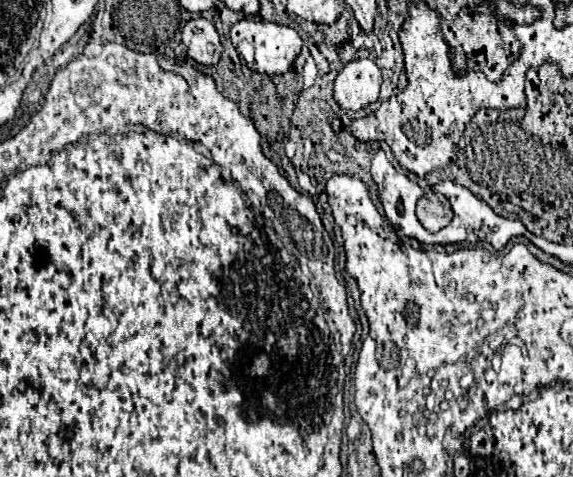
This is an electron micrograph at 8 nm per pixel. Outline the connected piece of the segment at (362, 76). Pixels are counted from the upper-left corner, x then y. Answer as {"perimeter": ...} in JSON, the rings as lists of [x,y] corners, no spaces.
{"perimeter":[[[351,60],[335,78],[335,100],[343,110],[361,110],[379,98],[381,70],[373,60]]]}

